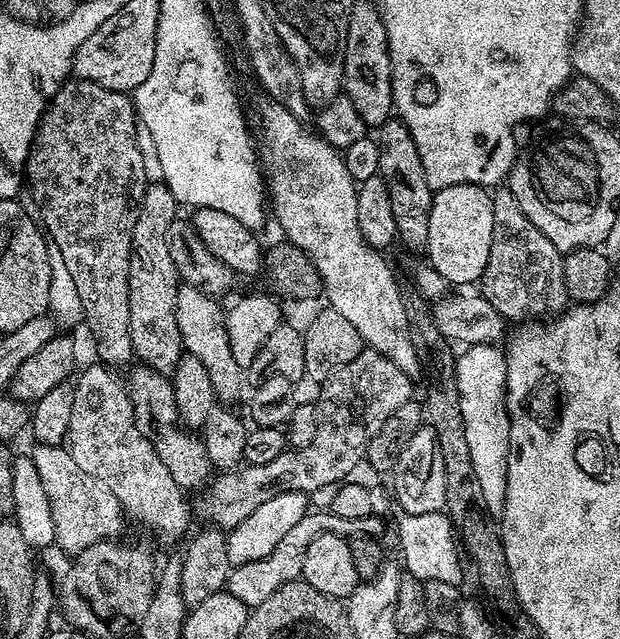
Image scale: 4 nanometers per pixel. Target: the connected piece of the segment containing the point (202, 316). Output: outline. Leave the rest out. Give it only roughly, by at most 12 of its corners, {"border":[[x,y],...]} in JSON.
{"border":[[198,287],[177,291],[183,352],[217,398],[236,403],[246,371],[226,335],[226,309]]}

